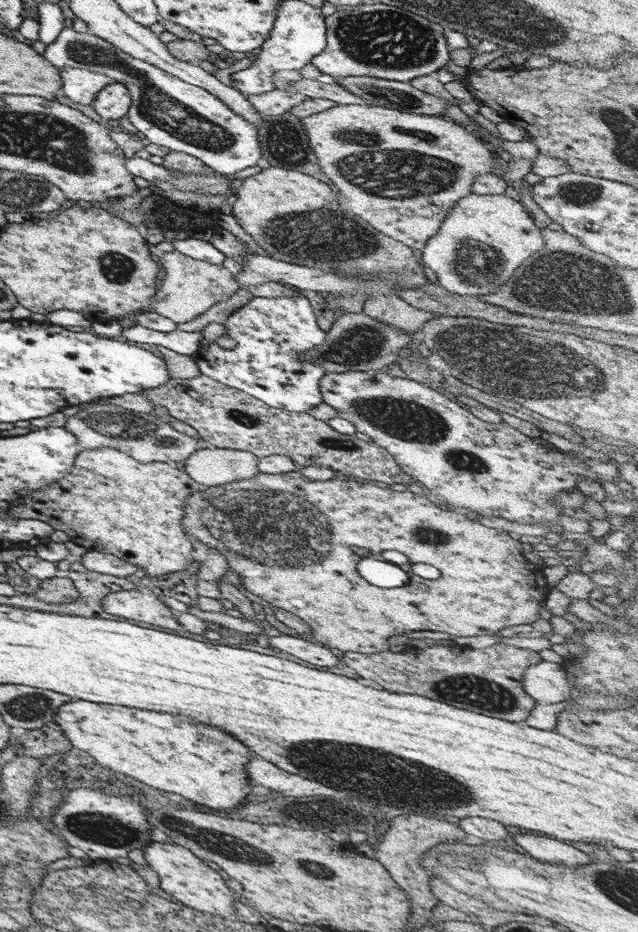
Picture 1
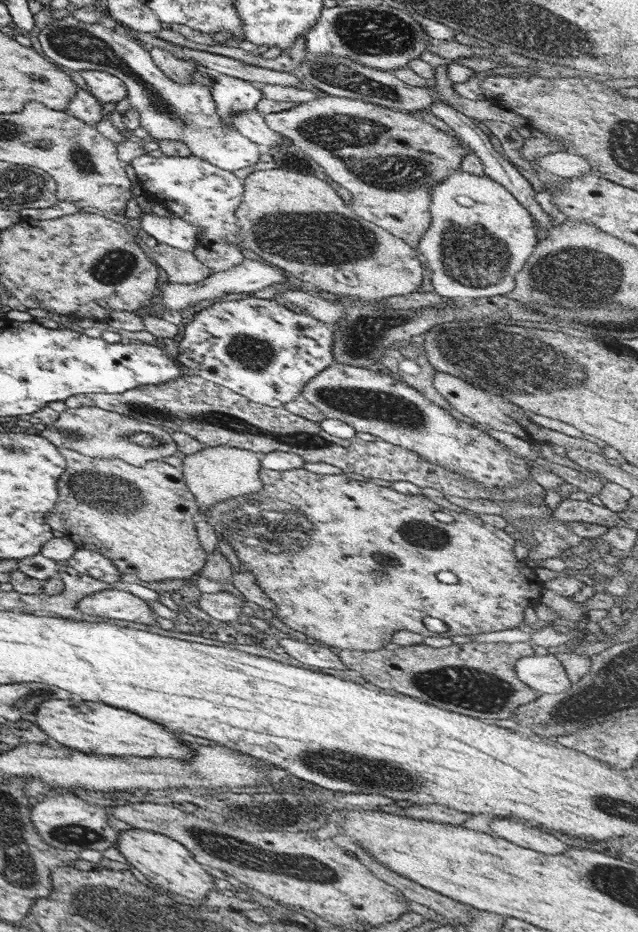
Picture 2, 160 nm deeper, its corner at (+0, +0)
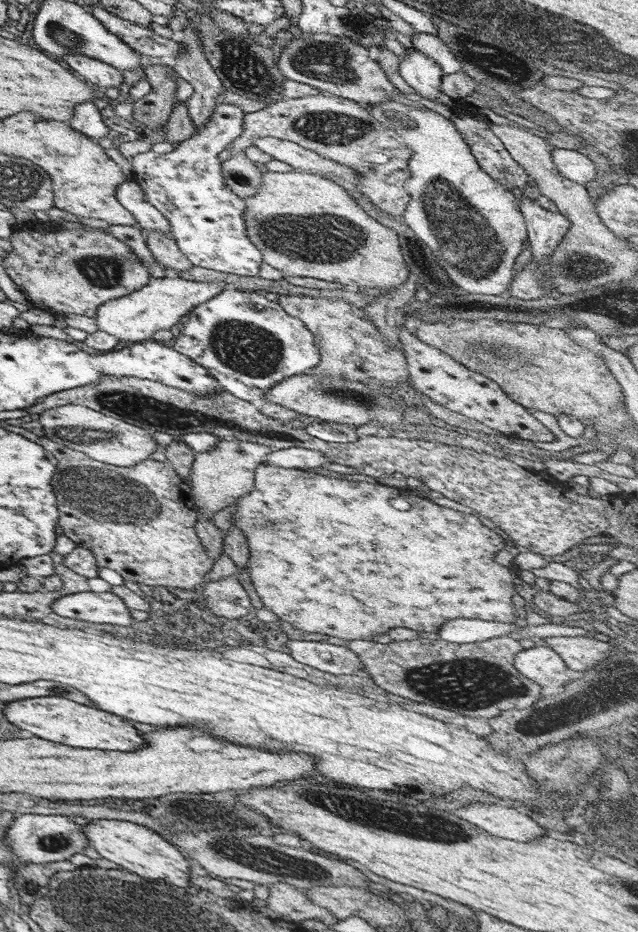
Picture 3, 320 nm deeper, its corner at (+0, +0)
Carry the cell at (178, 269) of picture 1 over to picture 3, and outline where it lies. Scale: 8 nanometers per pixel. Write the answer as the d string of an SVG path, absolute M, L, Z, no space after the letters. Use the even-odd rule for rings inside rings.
M143 230L144 242L152 258L165 265L173 272L189 271L191 264L178 249L171 236L156 230Z

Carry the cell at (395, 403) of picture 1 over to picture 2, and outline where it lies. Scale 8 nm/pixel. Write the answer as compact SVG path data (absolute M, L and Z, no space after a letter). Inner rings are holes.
M333 363L310 378L300 390L301 400L321 411L325 419L348 424L357 432L367 432L389 444L417 453L424 461L435 463L444 471L455 471L460 477L479 483L490 491L511 488L531 479L525 469L530 463L498 440L482 433L482 427L471 426L445 412L415 389L372 368Z

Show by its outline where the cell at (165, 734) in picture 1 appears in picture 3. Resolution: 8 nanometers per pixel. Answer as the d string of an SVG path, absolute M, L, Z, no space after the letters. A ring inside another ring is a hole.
M59 694L5 703L1 712L13 726L27 730L33 736L73 748L131 752L146 743L140 737L140 732L135 732L136 729L125 718L67 700Z

